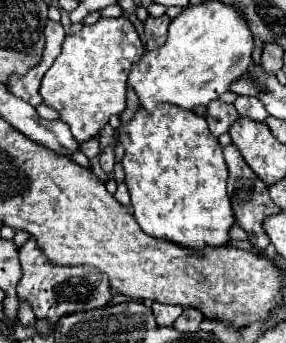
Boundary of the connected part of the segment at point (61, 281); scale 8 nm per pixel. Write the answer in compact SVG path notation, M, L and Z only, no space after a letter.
M28 239L18 251L20 251L20 265L22 265L22 279L16 287L16 293L20 301L28 301L32 305L32 311L38 319L44 319L54 325L62 315L104 307L110 301L112 289L108 285L108 277L104 277L104 273L100 273L98 269L56 267L56 265L52 267L52 263L46 261L36 241L32 239Z

